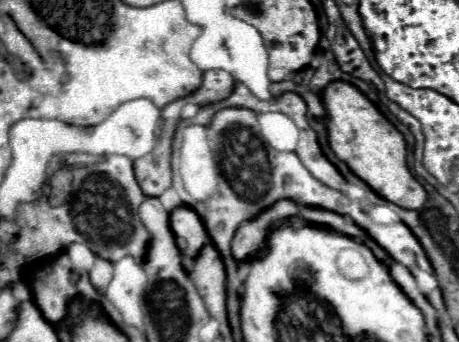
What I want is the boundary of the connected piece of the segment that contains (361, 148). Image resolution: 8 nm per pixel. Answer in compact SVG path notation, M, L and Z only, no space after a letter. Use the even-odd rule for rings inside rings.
M332 81L322 89L322 101L328 115L326 129L332 151L380 197L402 209L422 209L426 189L406 165L406 141L402 133L350 83Z

